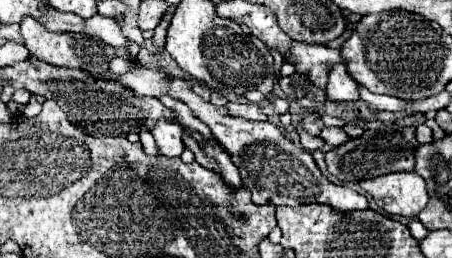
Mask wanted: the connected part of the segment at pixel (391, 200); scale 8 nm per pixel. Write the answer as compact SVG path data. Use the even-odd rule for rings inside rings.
M392 172L360 182L376 204L388 214L414 218L428 204L428 192L422 176L416 172Z

